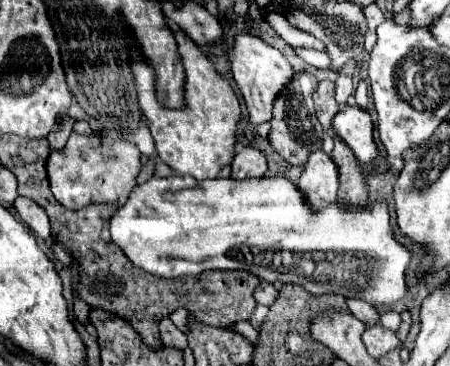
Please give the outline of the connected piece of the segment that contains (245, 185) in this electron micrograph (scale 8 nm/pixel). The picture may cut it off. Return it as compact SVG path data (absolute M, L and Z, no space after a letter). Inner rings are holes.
M173 175L167 179L153 177L131 191L125 205L119 207L111 217L109 233L111 241L135 267L159 277L201 275L211 269L245 269L277 287L283 283L295 283L315 297L323 293L339 293L345 299L363 299L373 307L391 307L409 293L405 271L413 259L413 253L393 237L391 215L385 199L375 199L361 209L347 207L339 201L315 209L305 191L301 191L287 177L217 177L201 183L191 179L191 175ZM327 251L333 251L331 273L317 269L321 255L327 259Z

